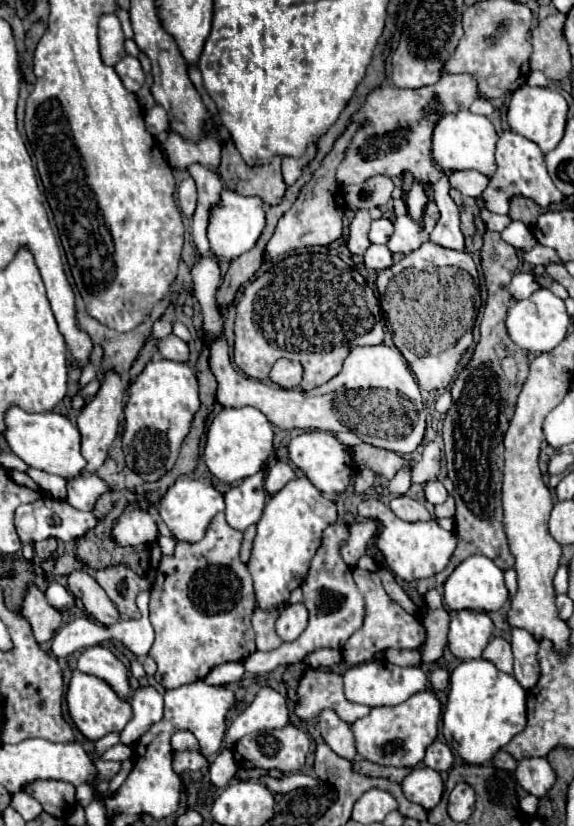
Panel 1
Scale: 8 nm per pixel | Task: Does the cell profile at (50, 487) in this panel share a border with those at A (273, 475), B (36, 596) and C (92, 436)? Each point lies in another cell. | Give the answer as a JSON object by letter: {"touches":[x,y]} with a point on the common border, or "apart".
{"A":"apart","B":"apart","C":"apart"}

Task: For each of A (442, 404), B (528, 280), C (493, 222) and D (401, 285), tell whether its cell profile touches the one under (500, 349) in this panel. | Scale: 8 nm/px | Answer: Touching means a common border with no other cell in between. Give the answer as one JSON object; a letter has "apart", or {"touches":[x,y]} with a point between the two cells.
{"A":{"touches":[451,401]},"B":{"touches":[509,285]},"C":{"touches":[493,230]},"D":{"touches":[451,380]}}

